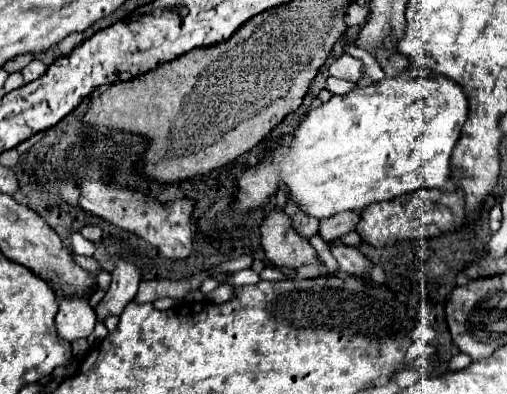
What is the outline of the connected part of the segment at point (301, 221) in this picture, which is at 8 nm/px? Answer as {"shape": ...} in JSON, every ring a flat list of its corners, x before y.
{"shape":[[294,212,294,214,290,214,290,220,292,220,294,232,300,234,302,238,306,238,306,240,310,240,310,238,316,234,318,222,320,222,318,218,310,218,310,216,306,216,304,212]]}

